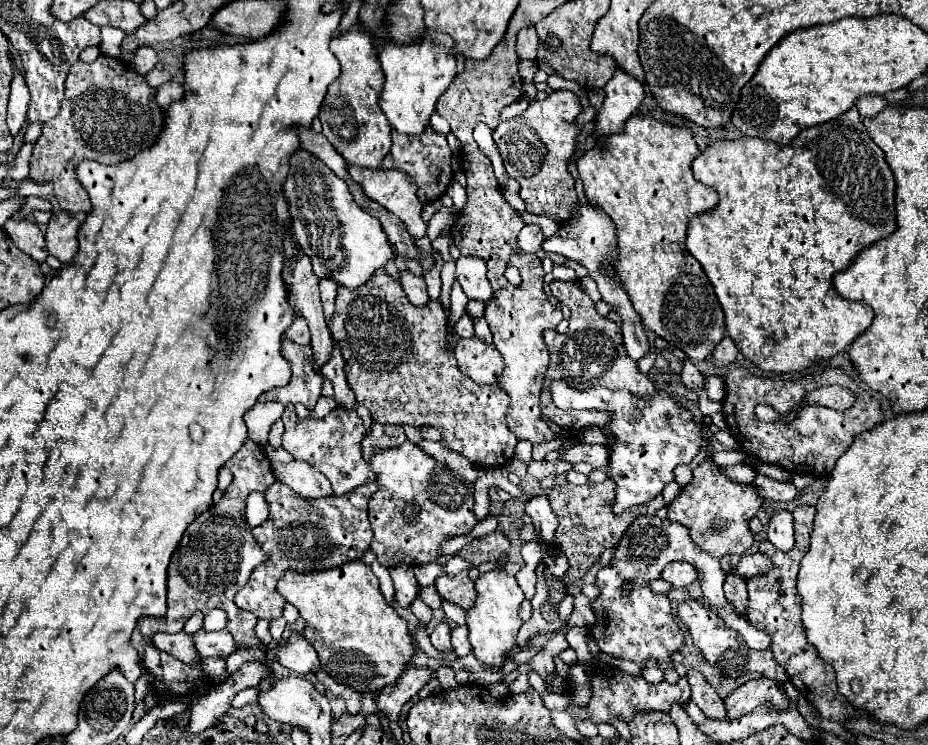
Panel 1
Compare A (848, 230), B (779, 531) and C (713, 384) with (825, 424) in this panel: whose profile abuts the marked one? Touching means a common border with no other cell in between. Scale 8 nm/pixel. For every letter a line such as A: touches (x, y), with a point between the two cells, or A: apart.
A: touches (772, 374)
B: apart
C: touches (724, 387)

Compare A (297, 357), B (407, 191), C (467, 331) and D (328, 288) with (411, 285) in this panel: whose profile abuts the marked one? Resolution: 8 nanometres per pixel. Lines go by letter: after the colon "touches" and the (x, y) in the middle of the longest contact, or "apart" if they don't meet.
A: apart
B: apart
C: apart
D: apart

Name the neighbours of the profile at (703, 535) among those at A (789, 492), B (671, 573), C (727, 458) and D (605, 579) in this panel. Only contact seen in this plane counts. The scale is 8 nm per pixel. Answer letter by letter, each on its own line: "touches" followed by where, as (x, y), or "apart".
A: touches (757, 494)
B: apart
C: touches (715, 463)
D: touches (692, 540)

